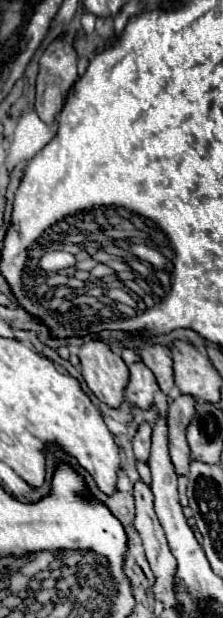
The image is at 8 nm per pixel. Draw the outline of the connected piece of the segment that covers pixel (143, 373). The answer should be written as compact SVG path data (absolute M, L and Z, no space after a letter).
M135 361L129 365L129 383L125 387L125 399L145 409L153 405L153 395L159 389L153 373L143 361Z

